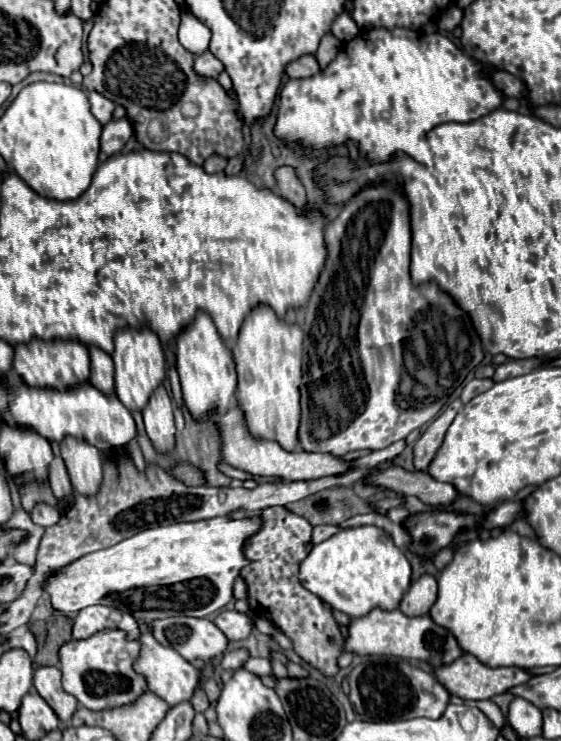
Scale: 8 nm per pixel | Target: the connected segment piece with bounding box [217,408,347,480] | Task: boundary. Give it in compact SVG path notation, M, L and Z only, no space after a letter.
M239 408L229 410L219 422L219 434L223 442L223 462L231 464L233 468L245 470L257 476L281 476L283 480L313 480L329 474L341 474L347 470L347 462L329 456L329 454L315 454L315 452L287 452L277 442L271 440L257 440L253 438L247 428Z

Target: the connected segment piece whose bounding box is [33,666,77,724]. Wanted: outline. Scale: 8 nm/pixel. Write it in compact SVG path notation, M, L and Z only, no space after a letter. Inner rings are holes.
M39 666L33 676L33 684L43 700L55 710L59 720L65 724L77 710L77 700L67 694L61 686L61 670L55 666Z

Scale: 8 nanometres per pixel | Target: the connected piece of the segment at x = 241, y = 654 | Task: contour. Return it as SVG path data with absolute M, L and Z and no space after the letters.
M233 650L233 652L225 652L225 656L223 656L223 660L221 660L221 668L223 670L239 670L239 668L243 668L243 664L247 662L247 658L249 658L249 654L245 652L245 650Z

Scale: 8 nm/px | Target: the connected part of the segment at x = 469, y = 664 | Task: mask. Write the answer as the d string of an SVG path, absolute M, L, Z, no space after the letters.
M473 654L461 656L461 660L455 660L453 664L447 664L445 668L437 668L437 680L455 696L463 700L489 700L497 694L505 694L515 686L521 686L529 682L535 674L523 670L523 668L489 668L487 664L479 662Z

